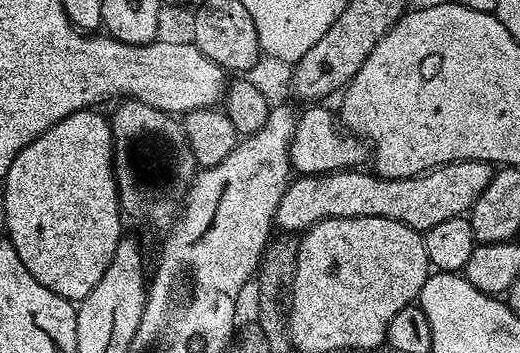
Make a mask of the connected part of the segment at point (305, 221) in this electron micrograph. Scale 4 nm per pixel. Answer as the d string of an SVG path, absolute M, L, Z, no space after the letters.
M456 160L454 164L442 164L423 176L411 178L383 178L372 171L346 170L324 172L322 176L298 175L286 188L279 202L276 227L282 233L304 233L319 220L327 218L391 218L403 222L408 228L416 228L424 234L431 226L439 226L447 218L465 216L473 203L487 190L494 169L482 160Z

